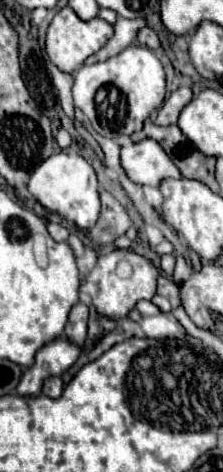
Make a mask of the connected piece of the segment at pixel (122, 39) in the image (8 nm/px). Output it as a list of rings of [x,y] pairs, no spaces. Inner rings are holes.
[[[117,19],[115,35],[107,41],[107,45],[101,51],[91,55],[85,63],[99,63],[99,61],[105,61],[113,55],[119,55],[125,47],[129,47],[137,39],[137,33],[143,27],[147,27],[145,19]]]

